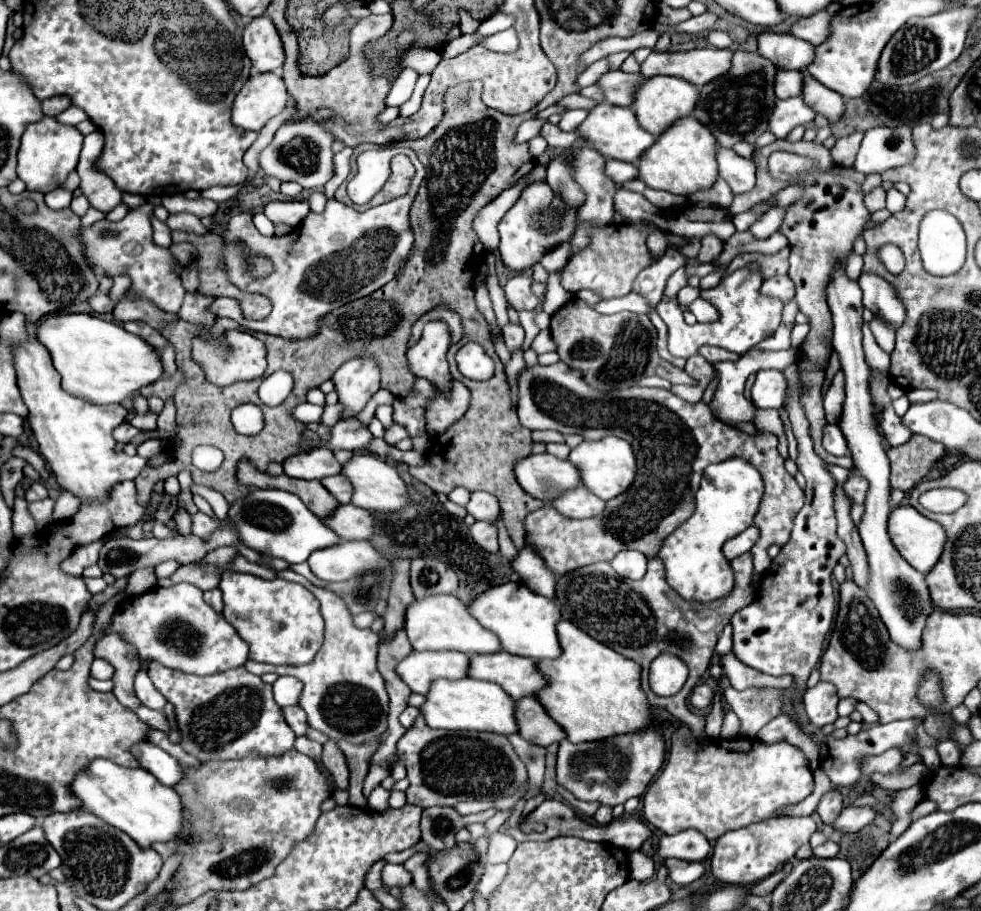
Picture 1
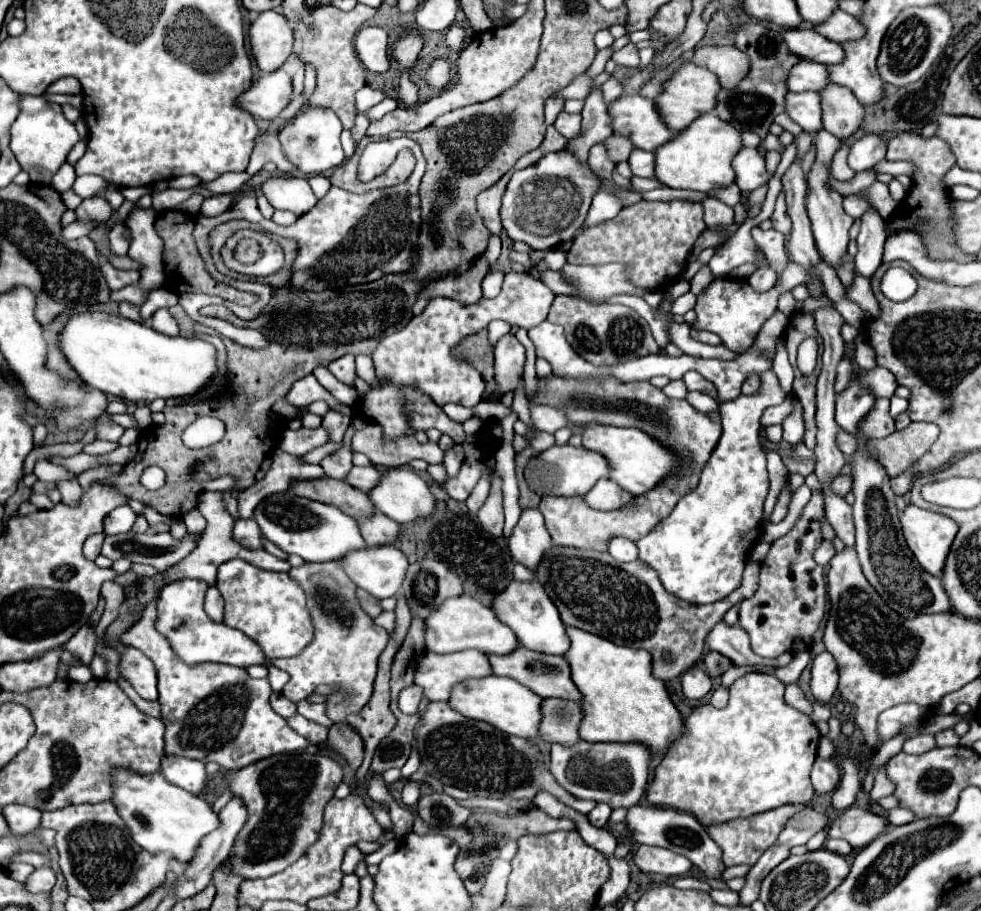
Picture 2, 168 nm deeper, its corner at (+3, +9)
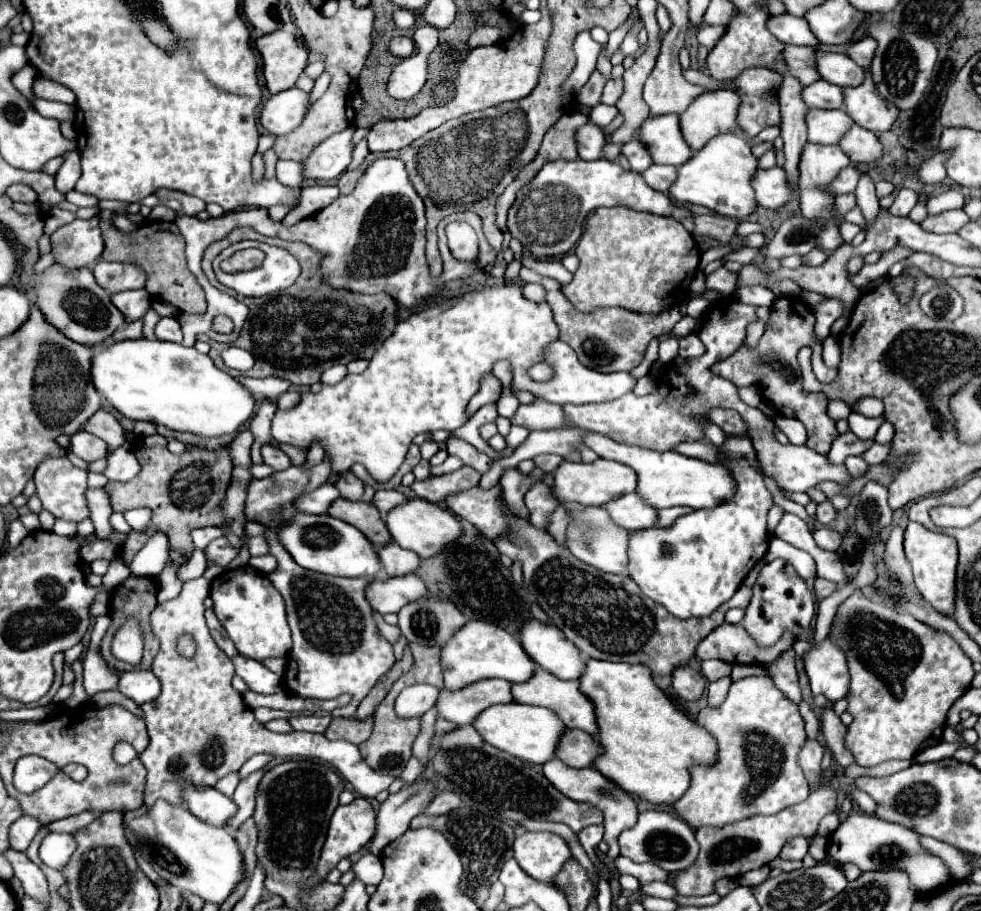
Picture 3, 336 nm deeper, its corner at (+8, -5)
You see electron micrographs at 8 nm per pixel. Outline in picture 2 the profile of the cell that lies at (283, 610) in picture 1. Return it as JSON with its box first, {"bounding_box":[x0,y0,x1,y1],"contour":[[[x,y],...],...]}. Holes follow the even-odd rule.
{"bounding_box":[216,559,314,659],"contour":[[[230,559],[218,567],[216,587],[226,601],[224,623],[254,639],[268,659],[294,657],[310,643],[314,627],[310,627],[310,615],[306,613],[306,597],[288,573],[272,573],[244,559]]]}

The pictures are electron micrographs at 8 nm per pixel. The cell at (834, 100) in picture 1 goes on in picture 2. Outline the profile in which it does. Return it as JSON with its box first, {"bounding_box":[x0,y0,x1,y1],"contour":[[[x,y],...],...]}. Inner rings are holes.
{"bounding_box":[822,83,864,141],"contour":[[[830,83],[822,91],[822,109],[824,129],[842,141],[852,137],[864,121],[864,107],[858,103],[854,93],[836,83]]]}

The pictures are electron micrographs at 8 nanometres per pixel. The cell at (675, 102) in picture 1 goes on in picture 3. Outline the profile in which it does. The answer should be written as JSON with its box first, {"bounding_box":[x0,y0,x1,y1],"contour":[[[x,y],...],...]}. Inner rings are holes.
{"bounding_box":[681,89,739,151],"contour":[[[731,89],[705,91],[685,113],[681,113],[681,133],[693,151],[701,149],[711,137],[719,133],[737,131],[739,97]]]}

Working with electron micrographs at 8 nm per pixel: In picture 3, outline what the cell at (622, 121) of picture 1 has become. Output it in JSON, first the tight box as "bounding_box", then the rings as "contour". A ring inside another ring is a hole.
{"bounding_box":[635,115,693,167],"contour":[[[649,115],[637,129],[635,139],[645,143],[645,147],[649,147],[653,163],[679,167],[693,155],[693,149],[689,149],[687,143],[683,141],[679,129],[679,115],[663,115],[663,117]]]}

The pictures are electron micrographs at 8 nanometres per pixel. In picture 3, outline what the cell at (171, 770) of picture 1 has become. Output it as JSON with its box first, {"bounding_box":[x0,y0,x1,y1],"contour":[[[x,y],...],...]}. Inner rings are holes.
{"bounding_box":[185,787,237,827],"contour":[[[185,787],[185,807],[205,823],[225,827],[237,805],[215,787]]]}

